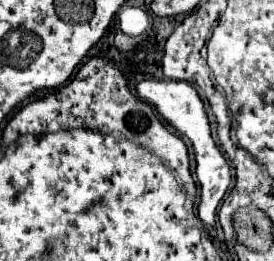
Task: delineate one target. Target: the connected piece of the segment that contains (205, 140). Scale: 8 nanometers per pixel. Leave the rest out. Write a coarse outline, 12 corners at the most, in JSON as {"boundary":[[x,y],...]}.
{"boundary":[[143,80],[141,100],[195,148],[197,216],[215,224],[231,170],[187,82]]}

